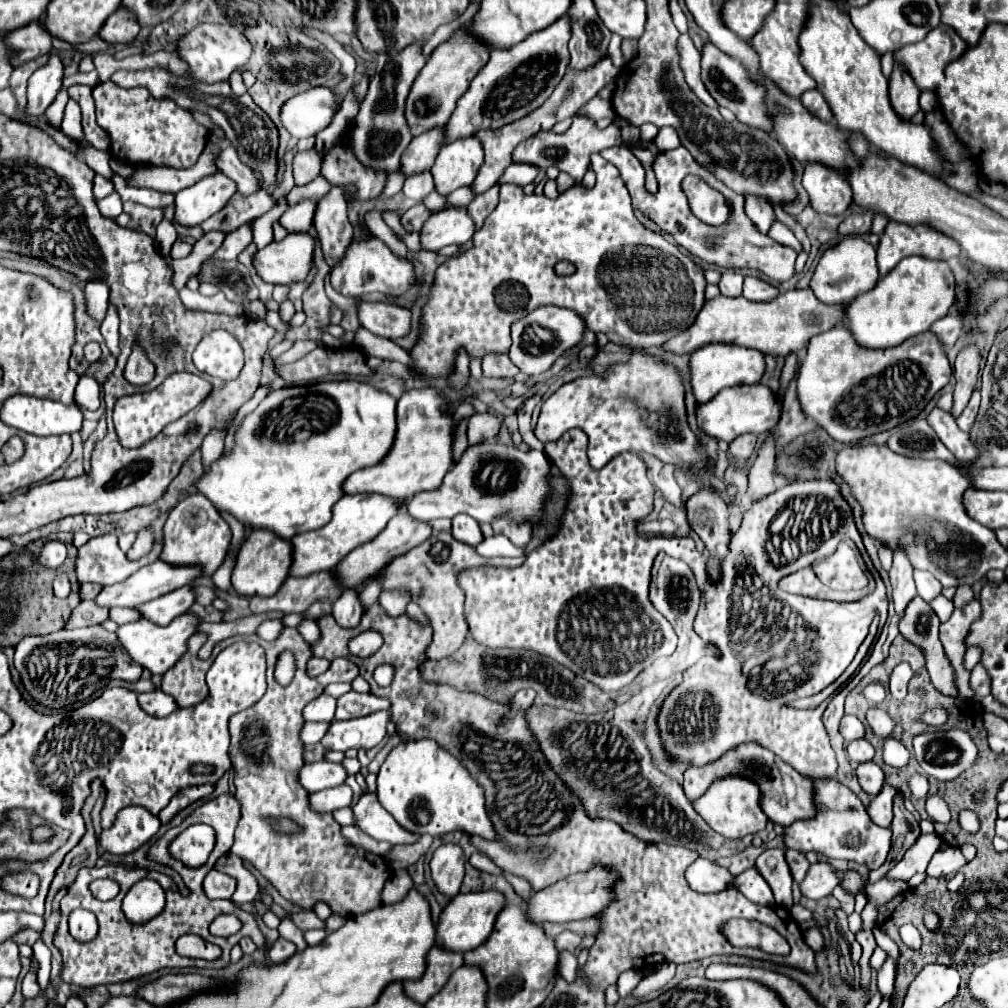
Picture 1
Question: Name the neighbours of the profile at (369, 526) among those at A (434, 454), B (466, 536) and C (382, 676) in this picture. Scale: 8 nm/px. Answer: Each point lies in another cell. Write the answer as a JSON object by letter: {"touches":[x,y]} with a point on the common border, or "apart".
{"A":{"touches":[373,493]},"B":"apart","C":"apart"}

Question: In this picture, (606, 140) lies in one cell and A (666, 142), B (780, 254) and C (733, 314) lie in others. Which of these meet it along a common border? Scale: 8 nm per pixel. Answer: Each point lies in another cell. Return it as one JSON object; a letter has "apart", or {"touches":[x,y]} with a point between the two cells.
{"A":"apart","B":{"touches":[610,146]},"C":"apart"}

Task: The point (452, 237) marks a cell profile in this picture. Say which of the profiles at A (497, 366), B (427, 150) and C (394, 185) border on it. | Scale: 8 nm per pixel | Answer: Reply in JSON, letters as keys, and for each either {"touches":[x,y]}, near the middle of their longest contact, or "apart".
{"A":"apart","B":"apart","C":"apart"}

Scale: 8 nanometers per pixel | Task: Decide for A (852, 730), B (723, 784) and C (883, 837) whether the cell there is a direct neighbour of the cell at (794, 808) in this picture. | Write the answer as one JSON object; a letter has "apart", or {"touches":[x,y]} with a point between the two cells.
{"A":"apart","B":{"touches":[746,777]},"C":{"touches":[815,804]}}

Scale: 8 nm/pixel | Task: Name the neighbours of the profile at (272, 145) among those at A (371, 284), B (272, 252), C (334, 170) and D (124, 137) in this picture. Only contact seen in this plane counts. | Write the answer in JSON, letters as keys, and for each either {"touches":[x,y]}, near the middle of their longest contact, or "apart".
{"A":"apart","B":"apart","C":"apart","D":{"touches":[150,93]}}

